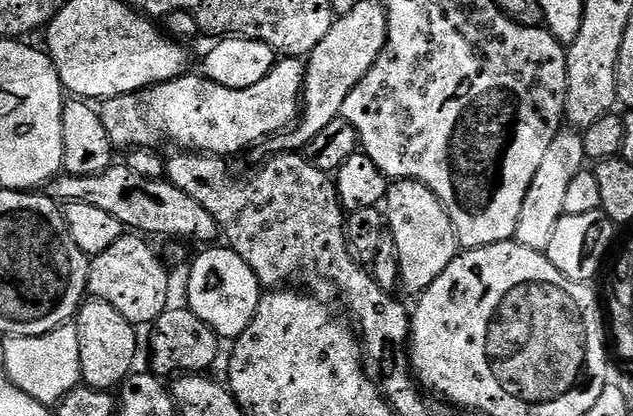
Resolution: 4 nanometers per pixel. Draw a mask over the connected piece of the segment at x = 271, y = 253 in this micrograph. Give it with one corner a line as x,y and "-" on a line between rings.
178,151
175,152
174,158
169,158
166,161
166,177
176,187
180,187
180,191
188,191
188,195
192,195
192,199
196,199
196,203
200,203
200,207
204,207
204,211
208,211
208,215
212,215
212,219
216,219
221,236
226,237
225,244
233,249
236,255
240,255
240,259
244,259
244,263
248,263
248,267
252,267
252,271
256,275
259,286
265,287
267,290
273,291
279,287
285,286
289,277
319,277
322,281
331,281
336,288
342,289
342,295
345,303
352,311
353,315
360,319
360,341
363,346
369,347
372,345
376,351
384,351
386,349
398,353
405,350
410,338
410,319
411,312
409,308
398,301
391,293
388,293
378,286
374,281
373,276
359,262
355,261
350,253
350,248
346,242
346,218
347,214
342,208
340,199
338,198
338,191
335,182
332,180
331,174
320,171
316,167
312,167
312,163
301,152
298,151
282,151
279,152
279,157
274,157
271,161
266,161
259,167
255,173
242,173
239,177
234,177
234,173
225,165
223,158
218,155
211,155
209,153
196,153
193,151

